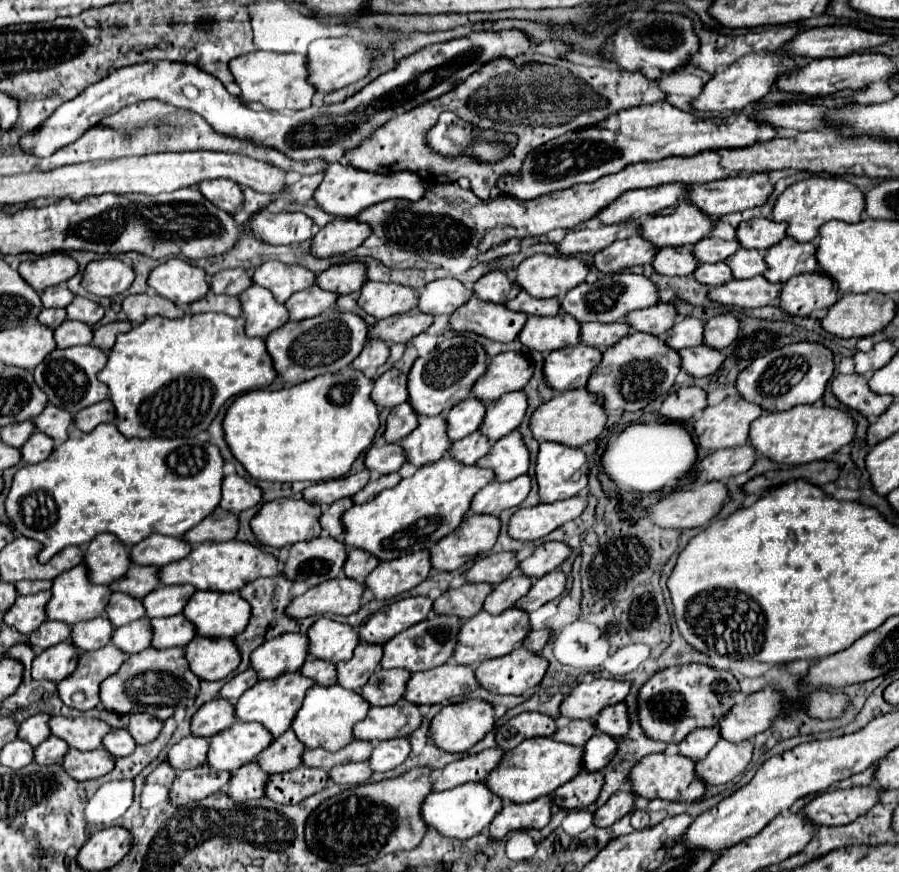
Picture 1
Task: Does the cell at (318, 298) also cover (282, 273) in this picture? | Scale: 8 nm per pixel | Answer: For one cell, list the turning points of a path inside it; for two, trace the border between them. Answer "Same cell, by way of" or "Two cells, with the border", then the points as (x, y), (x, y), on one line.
Two cells, with the border (285, 303), (293, 294), (295, 294), (295, 292), (306, 290), (307, 288), (314, 286), (316, 283)

